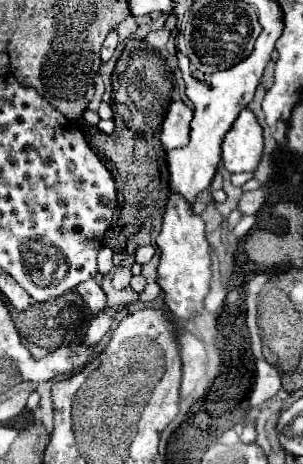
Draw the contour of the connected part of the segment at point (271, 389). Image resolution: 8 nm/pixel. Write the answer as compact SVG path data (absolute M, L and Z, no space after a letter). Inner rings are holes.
M256 360L256 386L254 392L250 394L250 404L262 406L264 402L276 396L280 386L282 386L282 378L278 370L266 360Z

